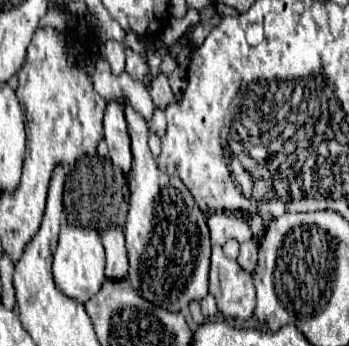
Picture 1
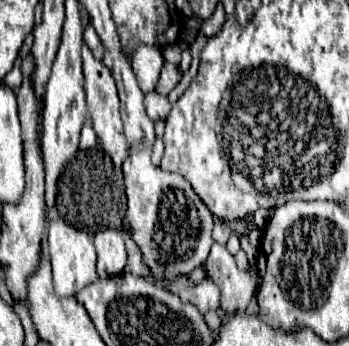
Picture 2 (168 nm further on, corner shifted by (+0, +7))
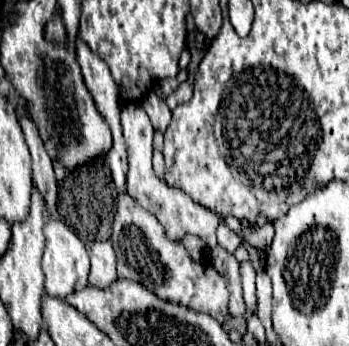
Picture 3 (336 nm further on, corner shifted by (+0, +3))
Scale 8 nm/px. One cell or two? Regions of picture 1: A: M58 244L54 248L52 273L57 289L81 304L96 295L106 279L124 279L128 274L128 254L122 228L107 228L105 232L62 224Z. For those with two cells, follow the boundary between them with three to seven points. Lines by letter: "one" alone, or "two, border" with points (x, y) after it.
A: two, border (101, 233), (99, 237), (105, 254), (103, 272), (106, 278)

